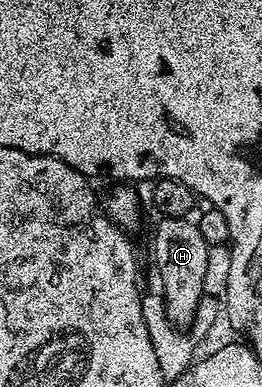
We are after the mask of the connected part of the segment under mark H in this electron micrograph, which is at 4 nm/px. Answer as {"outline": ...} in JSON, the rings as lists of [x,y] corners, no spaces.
{"outline":[[[166,217],[159,223],[161,225],[156,229],[156,238],[152,241],[152,257],[156,260],[156,273],[160,276],[158,289],[163,296],[170,323],[179,329],[187,330],[195,319],[199,300],[205,295],[206,259],[210,246],[206,243],[206,239],[202,239],[202,231],[198,231],[195,220],[188,217]]]}

